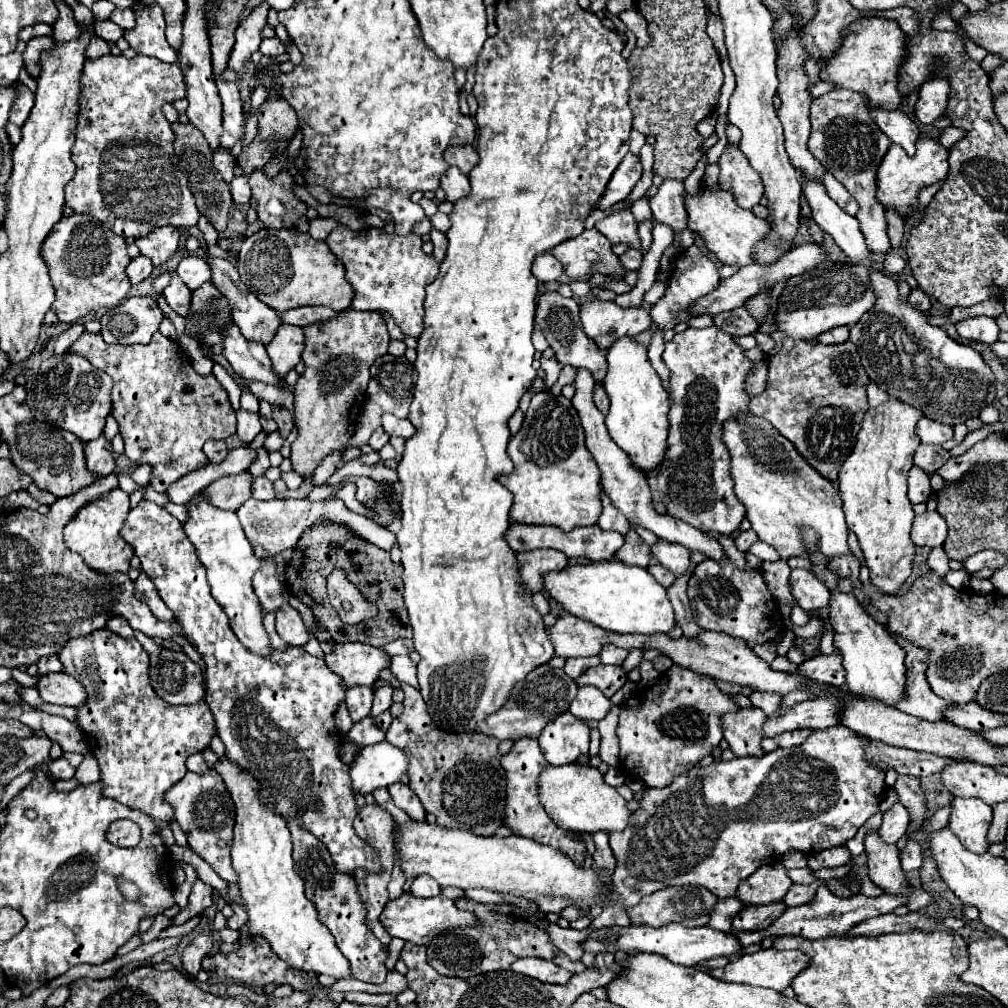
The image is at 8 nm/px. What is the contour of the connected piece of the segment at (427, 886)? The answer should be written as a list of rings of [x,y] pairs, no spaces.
[[[420,875],[420,877],[414,879],[410,893],[412,893],[414,897],[420,897],[420,899],[438,897],[438,895],[440,895],[440,885],[438,885],[434,879],[430,879],[430,875]]]

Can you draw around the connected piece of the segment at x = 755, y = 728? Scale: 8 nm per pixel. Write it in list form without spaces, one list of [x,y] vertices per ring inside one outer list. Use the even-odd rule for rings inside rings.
[[[740,709],[738,713],[728,713],[722,717],[724,739],[728,741],[734,755],[758,755],[762,757],[764,751],[760,747],[762,725],[766,715],[762,709]]]

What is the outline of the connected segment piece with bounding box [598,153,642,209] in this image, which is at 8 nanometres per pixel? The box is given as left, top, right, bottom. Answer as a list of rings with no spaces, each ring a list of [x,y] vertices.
[[[628,153],[624,161],[616,167],[610,183],[606,185],[606,191],[602,193],[602,199],[598,201],[598,209],[610,209],[618,201],[626,199],[632,191],[632,187],[638,183],[642,175],[642,163],[636,155]]]

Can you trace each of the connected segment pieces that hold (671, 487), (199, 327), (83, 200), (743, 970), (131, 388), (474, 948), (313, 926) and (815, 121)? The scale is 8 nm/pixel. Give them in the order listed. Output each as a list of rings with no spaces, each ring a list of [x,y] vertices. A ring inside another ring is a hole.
[[[714,325],[706,329],[686,329],[682,333],[676,333],[674,339],[666,343],[662,359],[672,373],[672,407],[668,415],[670,447],[664,461],[646,475],[652,489],[652,499],[654,503],[662,501],[672,517],[678,517],[700,531],[718,531],[730,535],[738,529],[740,521],[746,515],[746,509],[734,495],[734,483],[730,477],[730,453],[726,451],[726,445],[722,441],[722,423],[728,417],[736,417],[740,411],[748,411],[750,397],[744,391],[744,379],[752,363],[744,357],[744,351],[734,343],[732,337]]]
[[[210,281],[192,293],[192,309],[186,317],[186,333],[190,337],[214,345],[222,339],[222,329],[228,319],[232,319],[230,307]]]
[[[124,55],[86,59],[76,143],[72,147],[76,175],[66,185],[66,205],[74,213],[100,219],[114,233],[124,237],[146,237],[162,225],[178,229],[194,227],[200,215],[188,181],[178,169],[172,147],[174,131],[162,115],[164,103],[174,103],[184,95],[184,75],[176,63],[162,63],[146,55],[136,55],[132,59]],[[114,205],[156,205],[158,215],[154,215],[154,219],[142,219],[142,223],[124,223],[126,217],[114,215]]]
[[[760,949],[752,955],[742,955],[734,961],[730,961],[726,967],[720,967],[720,969],[712,969],[712,977],[726,981],[729,983],[743,983],[758,987],[774,989],[774,991],[784,991],[792,979],[804,969],[808,967],[810,959],[808,955],[804,955],[802,951],[776,951],[776,949]]]
[[[84,331],[78,341],[70,345],[68,353],[86,357],[94,367],[106,371],[112,377],[112,417],[118,421],[120,435],[126,445],[126,457],[138,465],[148,463],[152,467],[150,485],[160,493],[164,493],[186,473],[210,463],[202,451],[202,445],[208,439],[226,439],[236,433],[236,413],[230,407],[226,389],[212,373],[196,373],[188,353],[176,341],[164,337],[162,333],[154,333],[148,345],[108,345],[100,333],[94,335]]]
[[[460,897],[454,901],[458,909],[470,909],[470,913],[476,915],[474,927],[454,927],[450,931],[442,931],[442,935],[436,935],[428,945],[428,965],[432,965],[440,975],[446,977],[460,977],[468,979],[478,973],[490,973],[508,969],[516,959],[520,957],[540,957],[554,961],[556,965],[572,971],[582,973],[586,965],[582,961],[572,961],[566,953],[562,953],[552,939],[548,937],[548,921],[546,917],[536,917],[530,911],[524,911],[512,903],[498,903],[498,905],[484,905],[476,903],[468,897]]]
[[[220,757],[214,765],[220,771],[226,789],[230,789],[236,807],[232,865],[238,873],[238,887],[248,911],[248,927],[252,935],[268,939],[272,951],[290,967],[314,971],[334,979],[350,977],[350,965],[338,951],[330,931],[318,921],[316,907],[304,895],[304,881],[294,871],[292,839],[282,815],[270,803],[262,803],[258,781],[230,759]]]
[[[834,89],[814,99],[810,107],[810,121],[812,131],[808,139],[808,149],[838,181],[844,183],[850,195],[858,201],[860,211],[856,219],[866,239],[866,247],[870,247],[872,253],[888,253],[890,241],[886,235],[884,209],[876,201],[876,171],[890,147],[890,139],[886,139],[886,135],[870,119],[870,107],[864,95],[848,89]]]

